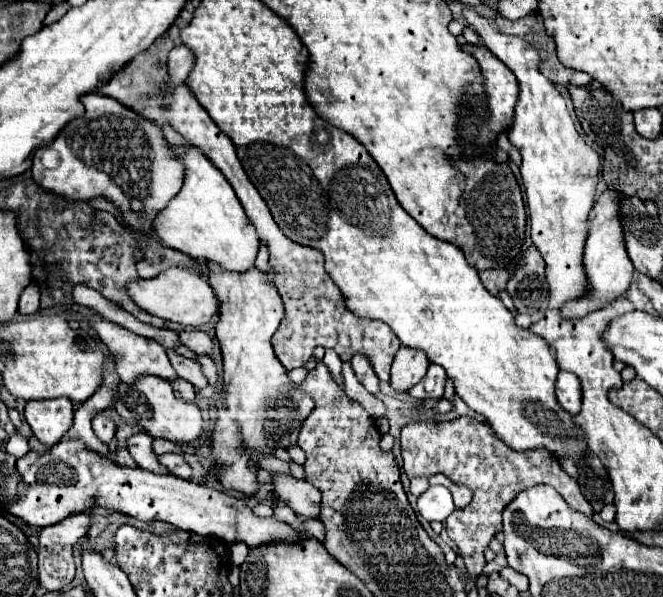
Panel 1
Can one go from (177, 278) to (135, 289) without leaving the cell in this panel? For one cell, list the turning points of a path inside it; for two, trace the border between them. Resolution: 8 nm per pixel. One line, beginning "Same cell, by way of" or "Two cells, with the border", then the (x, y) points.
Same cell, by way of (156, 287)

